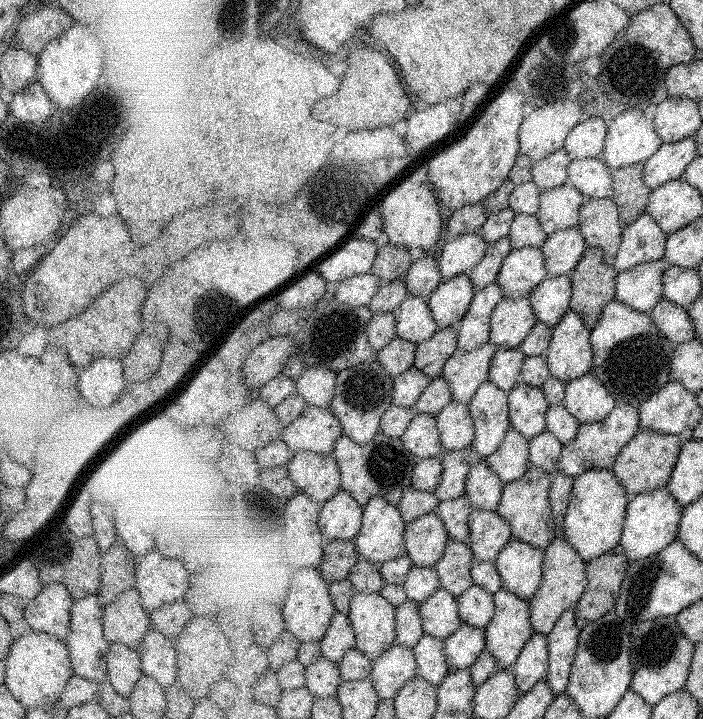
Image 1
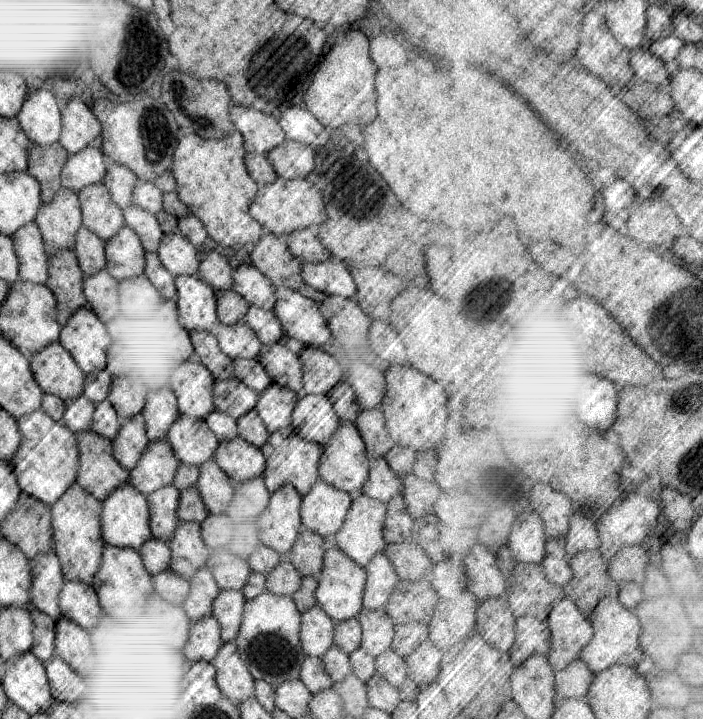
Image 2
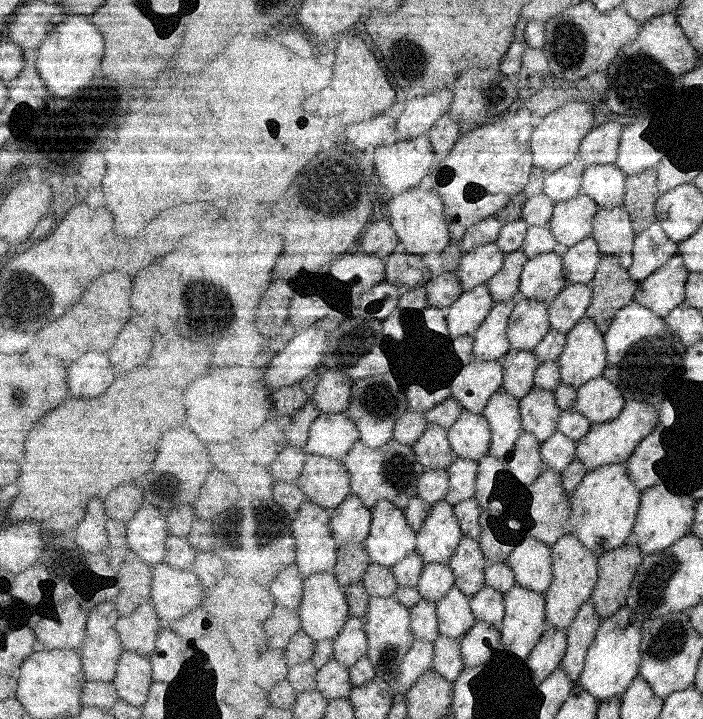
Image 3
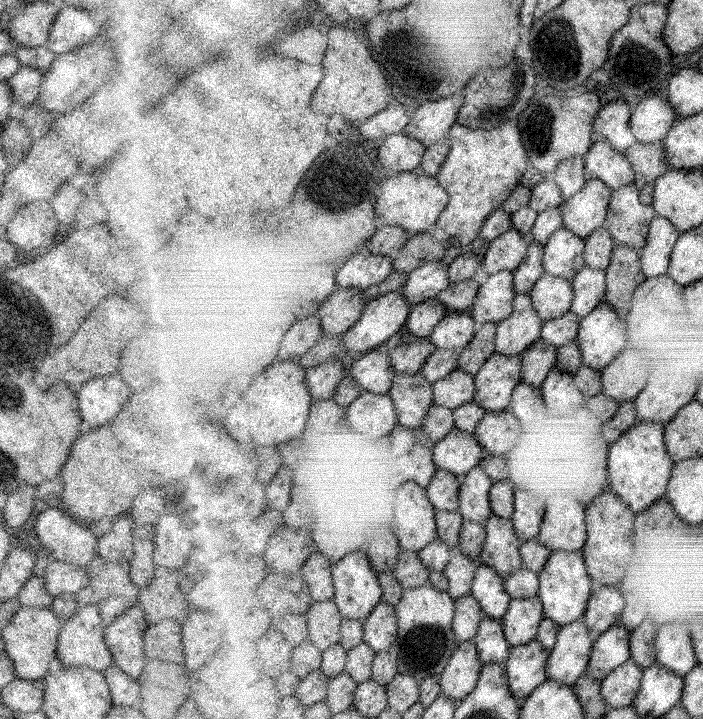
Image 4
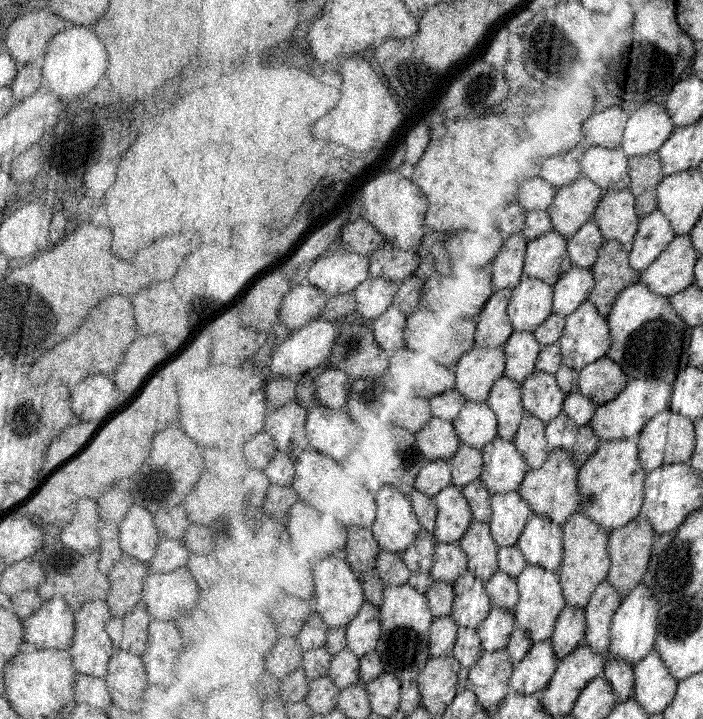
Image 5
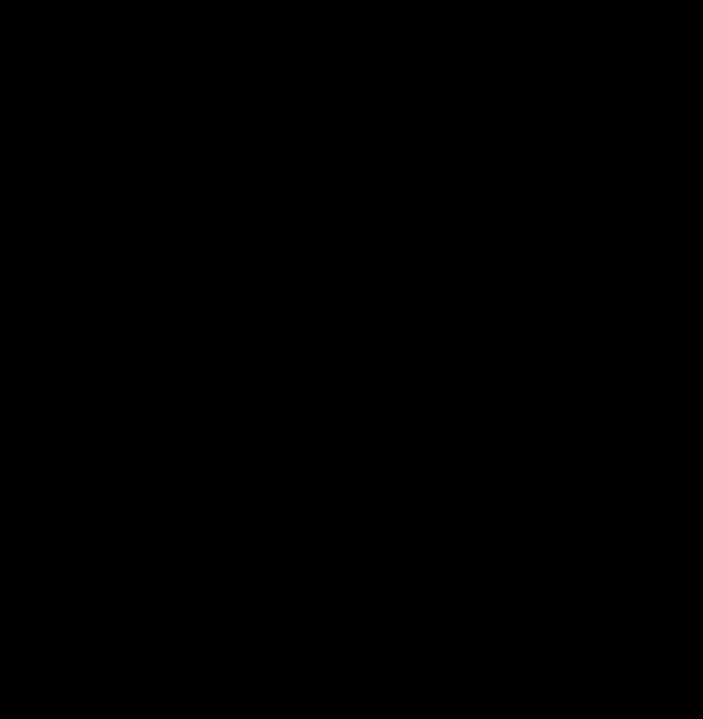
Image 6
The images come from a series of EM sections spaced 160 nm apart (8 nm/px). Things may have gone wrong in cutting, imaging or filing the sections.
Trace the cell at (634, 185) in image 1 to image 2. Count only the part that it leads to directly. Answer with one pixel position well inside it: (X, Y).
(43, 163)

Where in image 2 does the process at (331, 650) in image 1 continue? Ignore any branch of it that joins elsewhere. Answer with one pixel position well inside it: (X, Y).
(315, 632)

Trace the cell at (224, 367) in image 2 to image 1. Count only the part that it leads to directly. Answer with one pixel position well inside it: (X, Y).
(432, 356)

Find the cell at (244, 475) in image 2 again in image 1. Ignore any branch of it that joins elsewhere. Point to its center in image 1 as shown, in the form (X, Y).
(423, 440)

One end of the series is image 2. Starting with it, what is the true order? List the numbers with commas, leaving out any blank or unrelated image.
2, 4, 5, 3, 1

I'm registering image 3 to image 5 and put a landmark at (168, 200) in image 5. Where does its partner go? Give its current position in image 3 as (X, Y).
(162, 181)

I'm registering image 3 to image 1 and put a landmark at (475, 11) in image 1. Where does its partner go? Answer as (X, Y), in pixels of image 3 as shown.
(463, 0)

